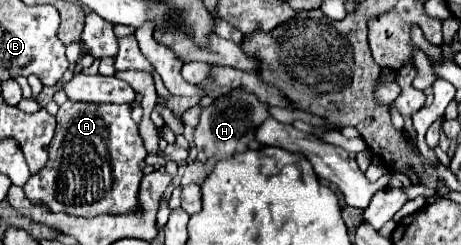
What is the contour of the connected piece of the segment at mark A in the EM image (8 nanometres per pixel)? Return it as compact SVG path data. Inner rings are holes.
M66 101L56 113L56 133L48 147L48 165L38 175L32 175L24 185L24 193L32 203L44 203L54 213L68 213L74 217L96 217L102 213L122 215L138 205L138 187L142 179L140 161L146 159L146 149L138 133L138 125L130 117L132 107L114 103L80 103Z

